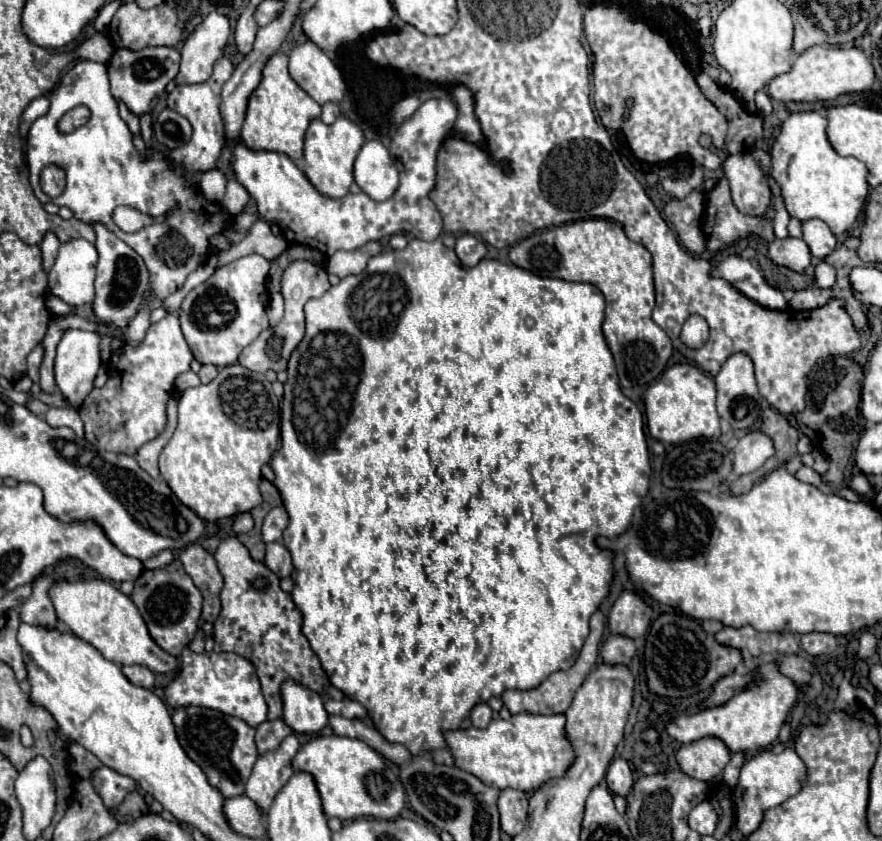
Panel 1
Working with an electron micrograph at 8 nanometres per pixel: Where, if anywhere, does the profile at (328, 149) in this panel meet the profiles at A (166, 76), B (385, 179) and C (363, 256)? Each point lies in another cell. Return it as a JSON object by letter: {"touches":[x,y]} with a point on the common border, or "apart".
{"A":"apart","B":{"touches":[354,162]},"C":"apart"}

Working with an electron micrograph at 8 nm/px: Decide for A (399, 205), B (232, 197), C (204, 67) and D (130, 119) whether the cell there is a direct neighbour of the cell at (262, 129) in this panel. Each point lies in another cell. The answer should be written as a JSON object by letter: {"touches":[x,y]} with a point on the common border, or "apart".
{"A":{"touches":[269,151]},"B":"apart","C":"apart","D":"apart"}

